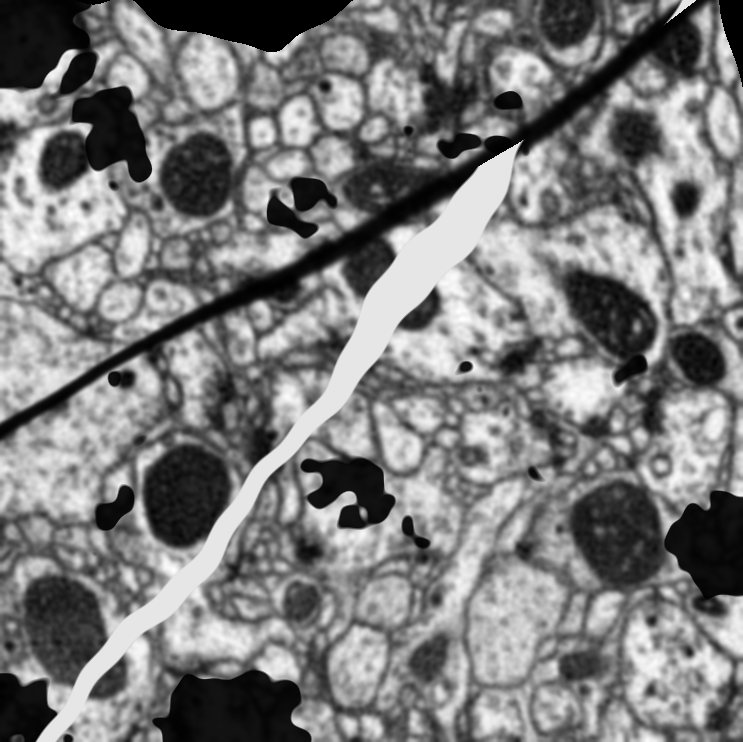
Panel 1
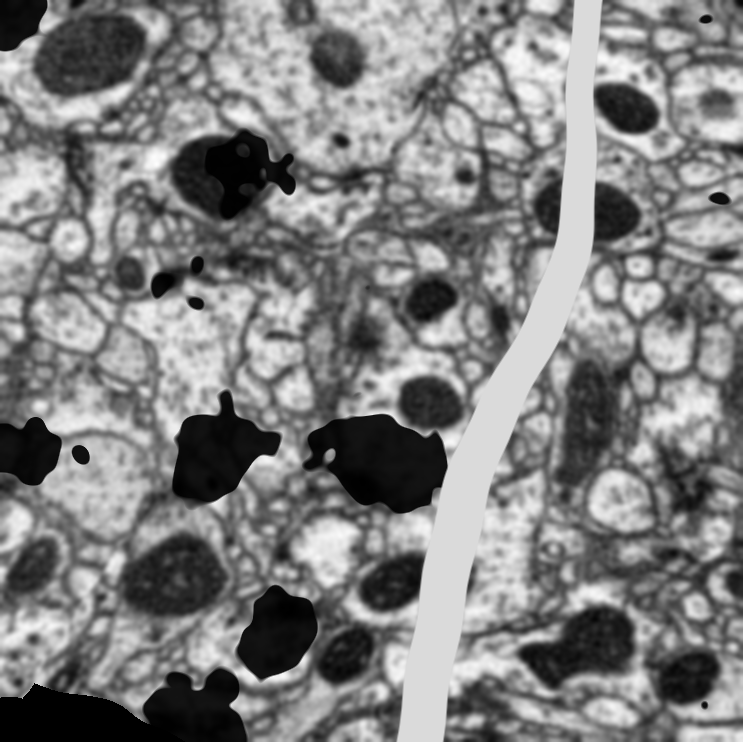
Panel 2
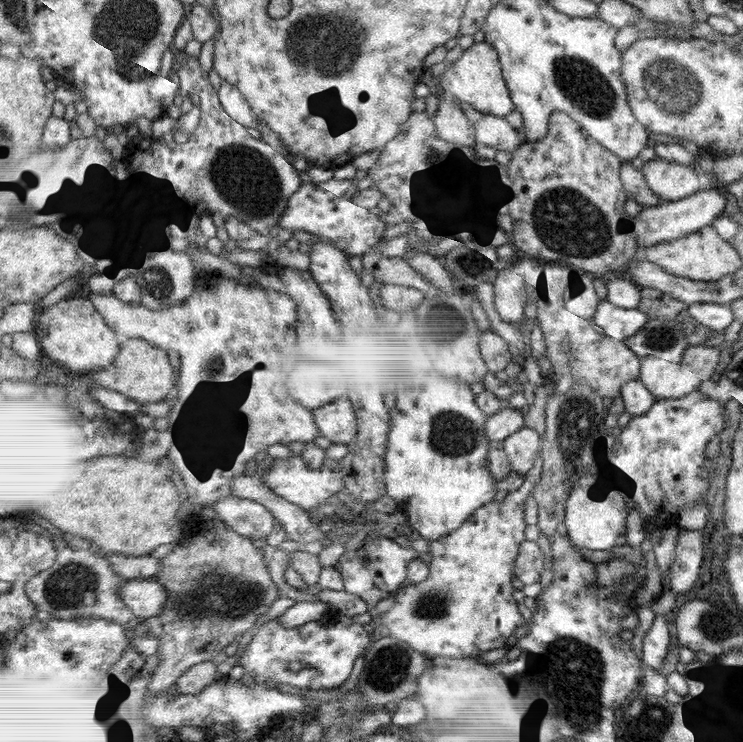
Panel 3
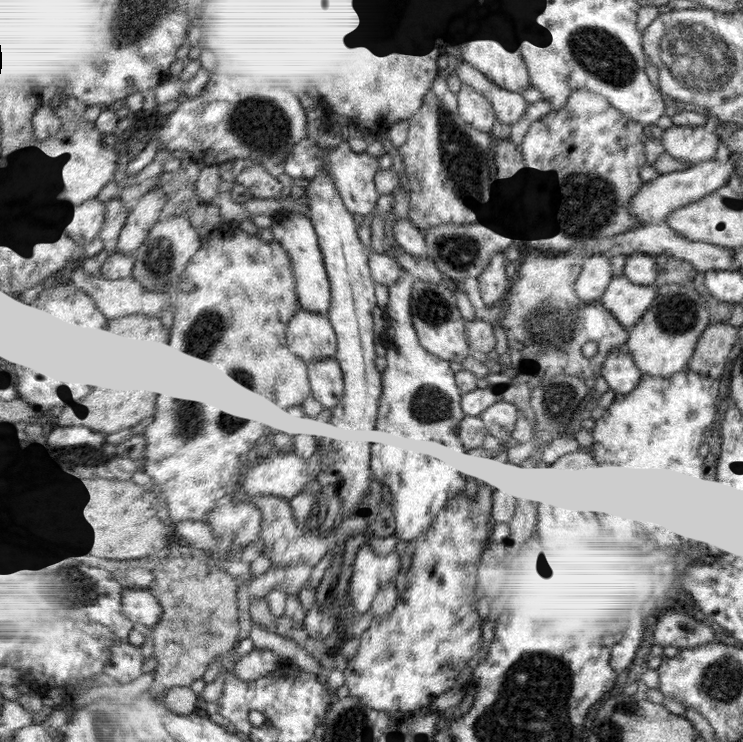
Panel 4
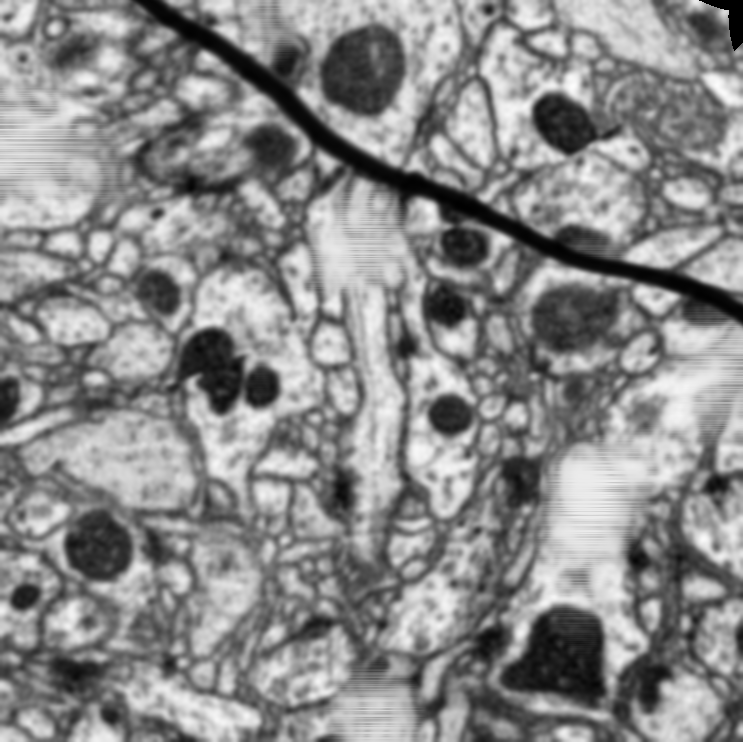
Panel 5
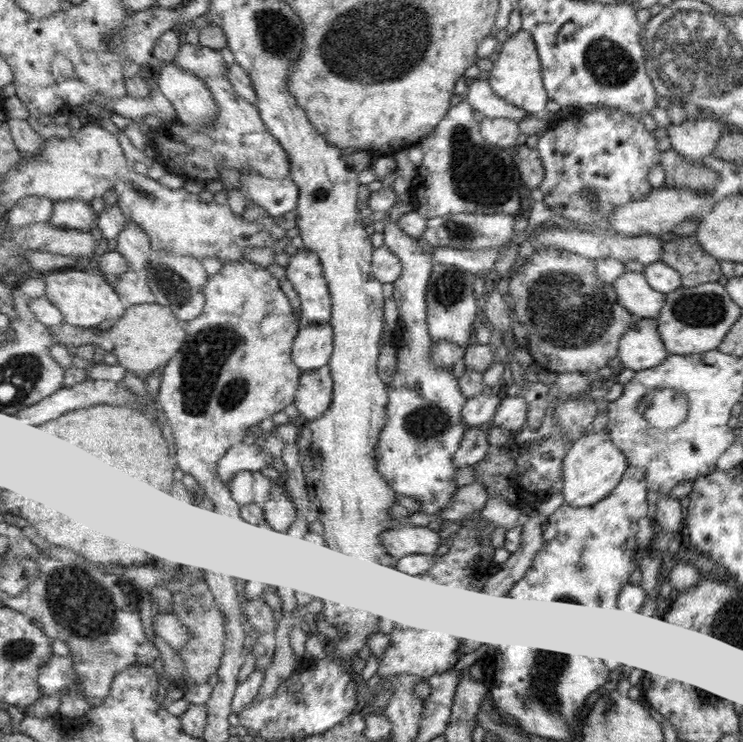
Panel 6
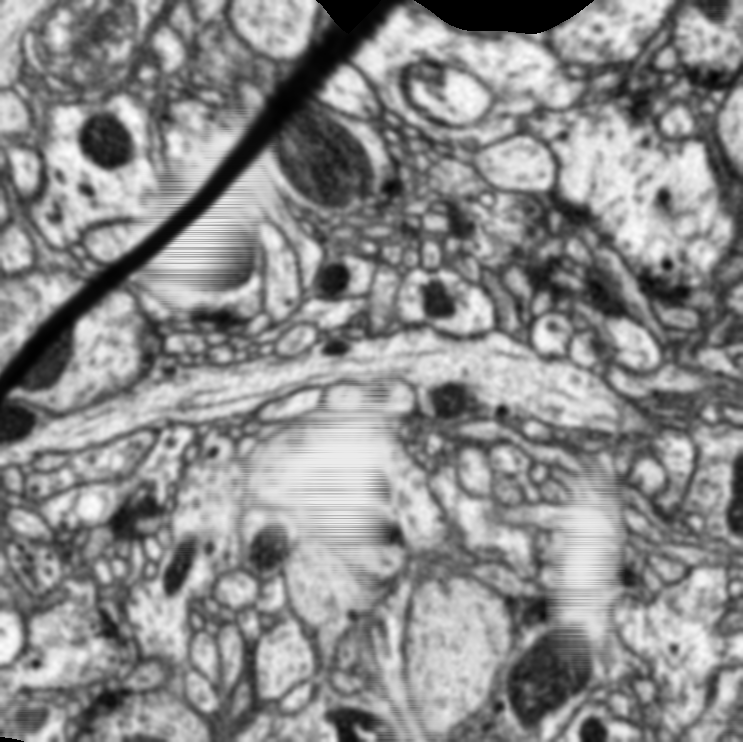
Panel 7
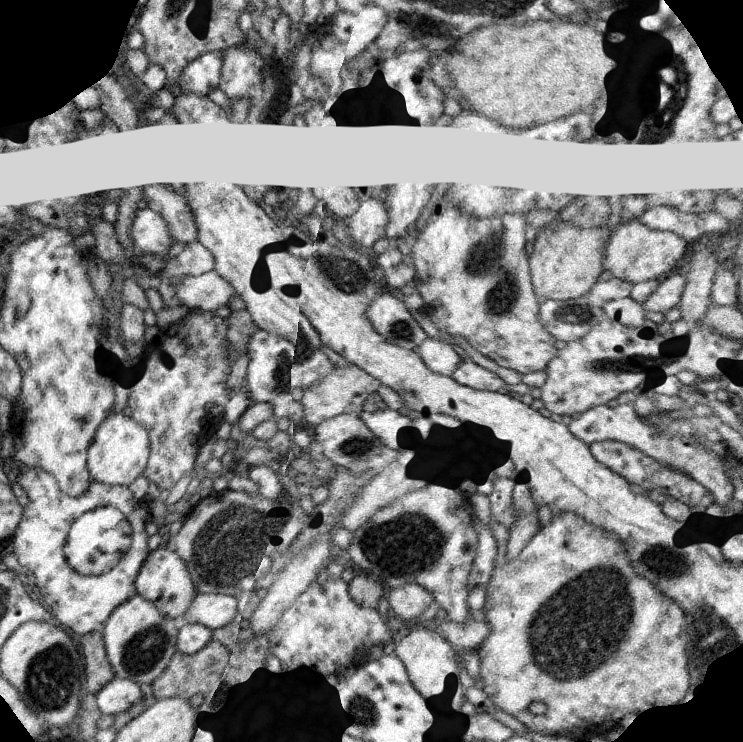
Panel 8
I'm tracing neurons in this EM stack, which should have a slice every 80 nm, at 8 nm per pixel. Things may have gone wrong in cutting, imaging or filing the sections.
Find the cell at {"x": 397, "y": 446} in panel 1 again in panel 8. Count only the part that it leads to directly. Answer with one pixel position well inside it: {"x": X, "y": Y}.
{"x": 440, "y": 359}

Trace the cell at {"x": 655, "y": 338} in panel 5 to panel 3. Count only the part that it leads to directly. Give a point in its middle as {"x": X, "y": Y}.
{"x": 638, "y": 400}

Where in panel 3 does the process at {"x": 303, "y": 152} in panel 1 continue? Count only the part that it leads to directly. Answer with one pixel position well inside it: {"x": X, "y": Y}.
{"x": 582, "y": 302}

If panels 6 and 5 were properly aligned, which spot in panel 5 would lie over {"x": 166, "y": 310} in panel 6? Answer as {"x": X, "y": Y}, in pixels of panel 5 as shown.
{"x": 156, "y": 323}

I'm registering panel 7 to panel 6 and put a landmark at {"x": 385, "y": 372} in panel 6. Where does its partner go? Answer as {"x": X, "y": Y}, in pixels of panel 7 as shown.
{"x": 388, "y": 332}

